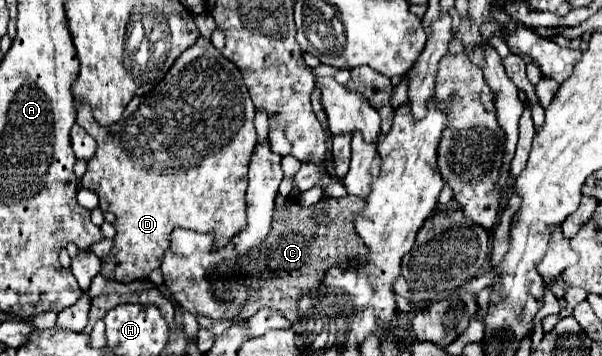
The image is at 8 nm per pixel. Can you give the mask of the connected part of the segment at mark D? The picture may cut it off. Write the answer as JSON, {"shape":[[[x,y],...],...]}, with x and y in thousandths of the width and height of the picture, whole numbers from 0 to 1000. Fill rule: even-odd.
{"shape":[[[331,104],[327,121],[321,132],[314,132],[311,143],[301,149],[301,160],[284,183],[284,194],[277,199],[277,211],[264,228],[261,244],[254,244],[244,267],[234,267],[234,272],[221,272],[221,284],[211,295],[211,306],[204,312],[201,334],[181,357],[168,357],[158,329],[151,323],[151,301],[148,295],[135,295],[131,278],[125,278],[125,306],[128,306],[128,346],[135,357],[145,362],[145,374],[151,374],[158,390],[161,390],[161,430],[154,447],[148,447],[145,458],[145,480],[141,492],[135,497],[135,520],[141,531],[154,531],[161,548],[164,548],[164,581],[171,593],[184,593],[194,604],[194,621],[191,621],[191,643],[194,643],[194,660],[188,671],[191,694],[184,699],[184,711],[171,728],[171,772],[174,778],[184,778],[191,789],[201,789],[201,795],[218,795],[221,784],[231,784],[231,778],[244,778],[254,756],[264,750],[267,739],[267,722],[281,688],[281,660],[291,638],[304,638],[304,643],[321,643],[327,654],[347,654],[347,649],[357,649],[357,688],[374,688],[390,654],[397,654],[400,643],[407,643],[410,632],[410,570],[407,570],[407,537],[410,537],[410,475],[414,475],[414,452],[417,452],[417,435],[420,435],[420,419],[427,407],[427,374],[424,374],[424,351],[420,351],[420,329],[424,329],[424,301],[417,289],[417,272],[414,272],[414,256],[404,233],[404,216],[400,216],[400,199],[384,177],[377,171],[357,132],[347,110],[341,104]]]}

